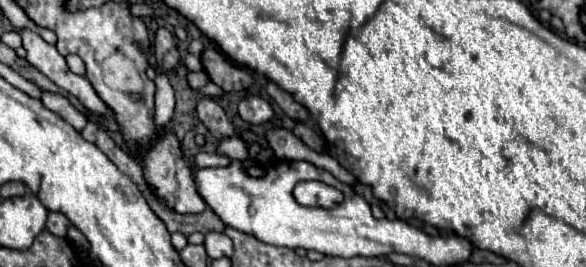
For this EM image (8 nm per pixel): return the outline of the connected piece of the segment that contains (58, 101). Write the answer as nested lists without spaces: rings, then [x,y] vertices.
[[[40,90],[40,94],[42,94],[42,98],[40,98],[42,104],[44,104],[48,110],[60,114],[60,116],[62,116],[68,124],[72,124],[76,130],[82,130],[82,128],[86,126],[86,122],[88,122],[86,116],[84,116],[80,110],[76,110],[66,96],[56,94],[56,92],[50,92],[50,90]]]

